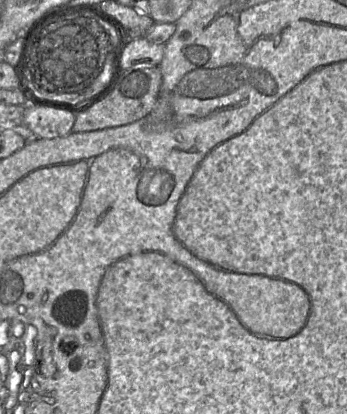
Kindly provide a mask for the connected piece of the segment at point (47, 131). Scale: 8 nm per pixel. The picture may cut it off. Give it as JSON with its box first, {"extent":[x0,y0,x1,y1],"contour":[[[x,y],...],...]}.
{"extent":[24,101,74,138],"contour":[[[25,101],[24,123],[36,138],[64,137],[72,132],[74,112]]]}

